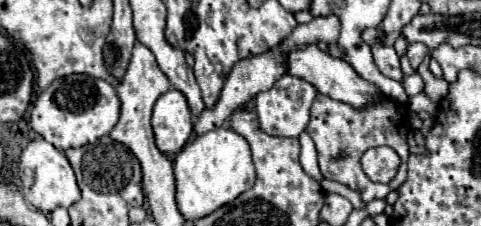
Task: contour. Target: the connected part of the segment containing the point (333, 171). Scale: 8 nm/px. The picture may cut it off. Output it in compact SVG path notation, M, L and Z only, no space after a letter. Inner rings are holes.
M318 94L312 112L310 112L310 124L306 132L312 136L316 150L318 150L318 162L324 178L336 180L352 190L358 190L362 194L364 202L372 202L376 198L386 198L388 192L398 188L406 180L406 162L408 162L408 134L410 134L410 124L408 124L408 106L394 102L386 96L382 96L374 104L366 104L364 108L356 110L344 102L336 102L330 96ZM374 146L390 146L402 160L400 170L396 178L390 184L378 184L372 182L360 168L360 156Z

